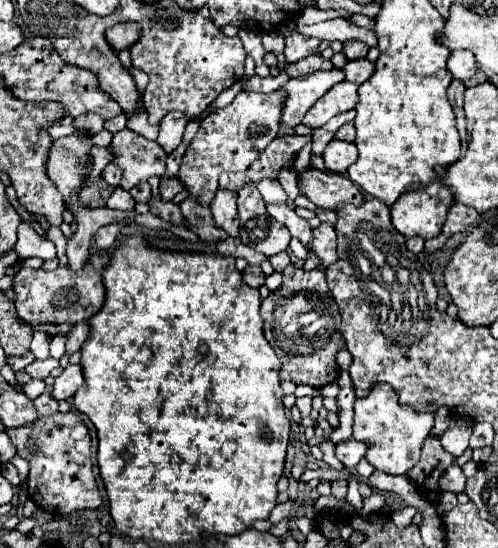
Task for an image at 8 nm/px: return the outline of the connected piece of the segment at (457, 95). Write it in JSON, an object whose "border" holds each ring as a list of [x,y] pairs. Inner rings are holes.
{"border":[[[455,79],[449,89],[447,89],[447,97],[449,97],[449,103],[457,115],[457,129],[459,129],[459,135],[461,135],[461,143],[463,143],[463,151],[465,151],[465,145],[467,145],[467,133],[465,133],[465,113],[463,113],[463,93],[465,93],[465,83]]]}

